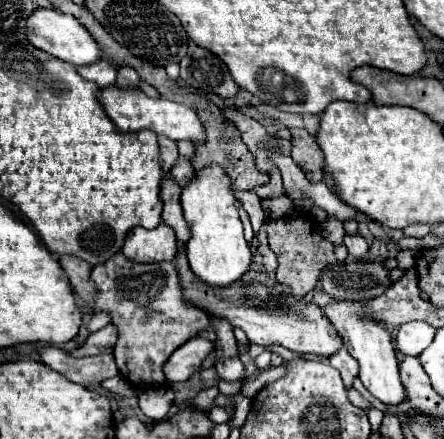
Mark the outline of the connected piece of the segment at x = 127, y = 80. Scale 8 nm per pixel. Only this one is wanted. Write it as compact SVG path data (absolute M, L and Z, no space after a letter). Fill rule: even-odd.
M120 67L118 75L116 75L116 83L120 87L138 87L140 77L138 77L138 73L132 67Z

